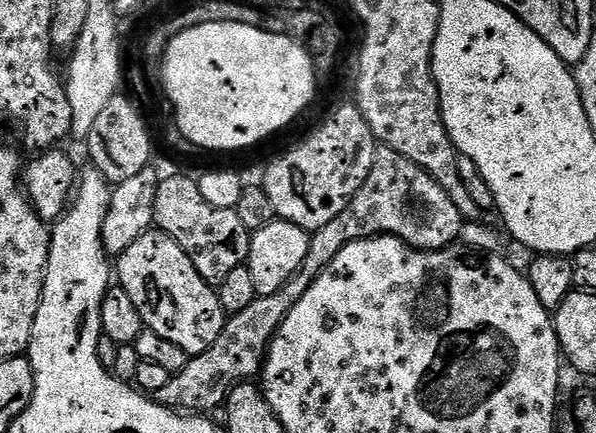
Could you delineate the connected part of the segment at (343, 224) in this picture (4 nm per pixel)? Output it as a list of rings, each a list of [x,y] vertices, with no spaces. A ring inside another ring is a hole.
[[[380,146],[376,151],[374,164],[370,168],[370,176],[366,176],[362,188],[358,188],[358,192],[350,200],[350,204],[346,204],[346,208],[342,212],[338,212],[338,216],[334,216],[334,220],[330,220],[330,224],[325,224],[323,228],[311,231],[306,260],[302,260],[300,271],[289,282],[282,284],[282,288],[278,288],[278,292],[274,292],[270,296],[256,297],[254,304],[249,304],[242,312],[231,315],[225,321],[222,332],[218,332],[218,340],[214,340],[214,344],[210,344],[210,348],[206,348],[206,352],[191,355],[186,368],[173,374],[170,384],[158,388],[158,392],[154,396],[155,401],[172,410],[197,416],[211,415],[213,413],[211,410],[216,410],[219,406],[221,409],[227,403],[234,387],[241,385],[245,380],[255,379],[252,377],[255,374],[257,377],[263,371],[264,357],[268,354],[268,346],[278,332],[282,320],[286,320],[286,316],[290,316],[290,308],[294,308],[294,304],[298,304],[298,300],[302,300],[302,296],[306,296],[306,288],[310,288],[310,284],[314,284],[316,277],[328,267],[330,260],[334,260],[334,256],[338,256],[338,252],[342,252],[342,248],[346,244],[367,238],[379,238],[381,234],[388,234],[392,238],[401,238],[403,242],[410,244],[416,250],[444,250],[459,239],[460,231],[465,223],[466,220],[458,212],[454,200],[450,200],[450,196],[446,196],[442,184],[438,184],[436,178],[431,178],[421,166],[406,160],[406,156],[394,152],[389,146]]]

